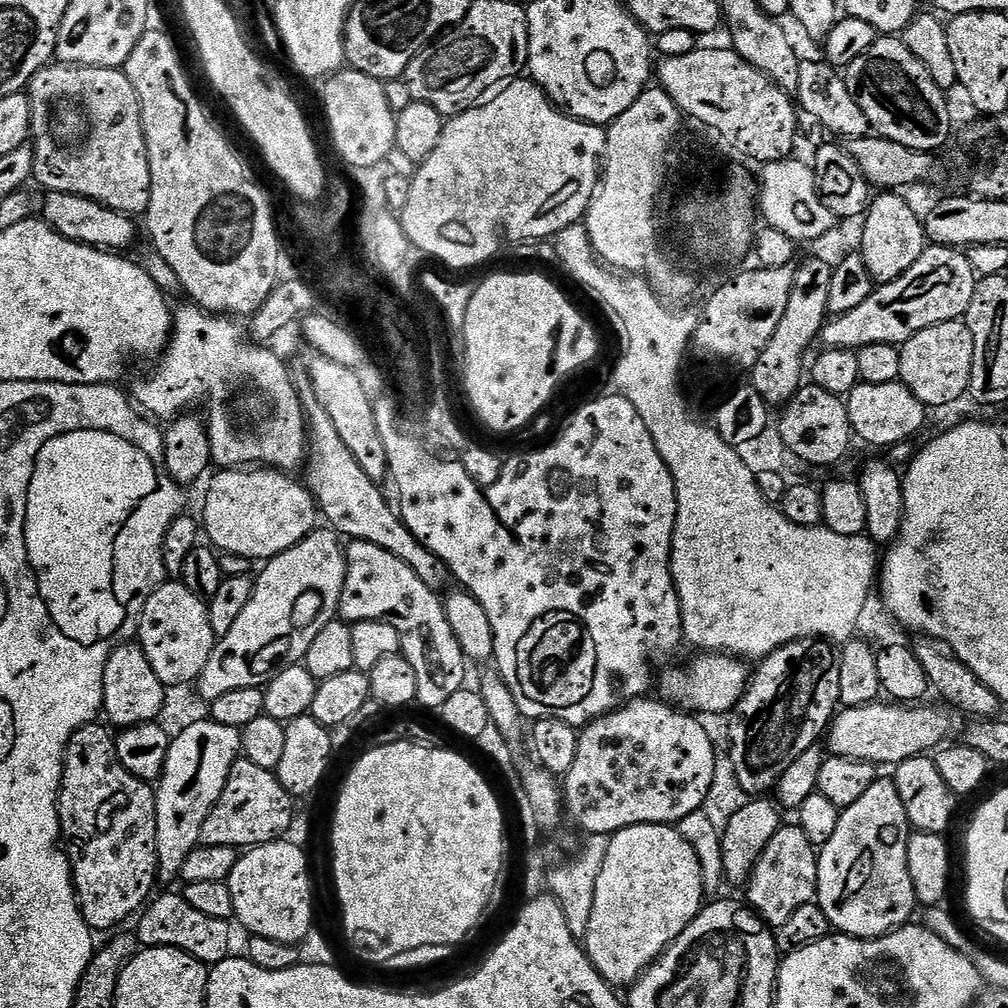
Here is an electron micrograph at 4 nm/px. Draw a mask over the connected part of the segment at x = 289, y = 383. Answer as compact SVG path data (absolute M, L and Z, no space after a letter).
M184 302L180 309L175 309L172 334L167 348L159 357L160 365L153 370L149 380L140 380L133 386L131 395L149 417L161 416L164 422L171 422L204 404L203 415L206 417L212 458L217 465L220 463L221 469L263 466L292 474L295 468L305 467L310 452L310 429L298 384L292 381L283 358L270 349L251 342L245 325L239 319L205 312L194 303Z

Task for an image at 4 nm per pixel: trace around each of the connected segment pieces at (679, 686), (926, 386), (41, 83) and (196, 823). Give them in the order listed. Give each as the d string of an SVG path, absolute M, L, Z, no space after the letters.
M701 651L685 668L668 670L661 680L659 677L658 688L664 691L662 696L665 701L689 713L709 712L710 715L716 716L719 712L731 713L736 703L744 697L749 679L750 668L743 659L722 652Z
M963 319L926 326L926 330L918 330L905 344L899 345L899 350L902 358L899 383L905 384L929 409L944 408L955 400L965 399L974 366L974 334L970 334L967 323Z
M53 62L34 74L26 91L32 115L30 143L34 150L32 175L35 183L40 183L39 187L48 192L78 194L82 198L102 202L102 206L110 206L127 216L143 217L150 206L152 193L150 162L138 94L128 75L118 68L91 68Z
M211 718L193 719L180 733L172 736L172 745L166 754L164 775L155 785L156 793L156 833L158 834L158 876L161 881L176 880L185 864L186 858L201 845L202 826L206 826L206 818L214 810L218 798L222 798L222 790L226 790L226 782L232 773L236 760L242 756L241 729L234 726L222 726Z

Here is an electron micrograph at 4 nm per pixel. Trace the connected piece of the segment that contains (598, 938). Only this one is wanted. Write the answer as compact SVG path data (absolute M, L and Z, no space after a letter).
M640 824L620 829L613 833L608 841L606 858L602 862L602 870L598 874L598 886L594 886L594 910L590 910L590 926L584 935L582 947L588 953L592 965L600 972L601 978L613 986L619 986L619 984L631 986L643 976L644 971L654 961L659 960L664 951L676 941L678 934L682 934L682 930L686 930L686 926L690 926L690 922L694 922L694 918L700 913L705 900L704 875L702 874L702 866L698 862L698 854L694 854L694 846L690 846L690 842L686 842L686 838L673 825Z

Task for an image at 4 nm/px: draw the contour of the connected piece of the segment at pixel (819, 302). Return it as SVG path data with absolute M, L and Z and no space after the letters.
M804 260L795 265L794 286L790 286L790 302L786 302L786 314L782 314L778 330L774 330L770 342L766 342L760 351L758 362L750 369L750 386L758 390L758 394L762 394L770 406L787 404L789 398L802 387L806 376L804 355L812 343L815 345L819 341L820 331L830 316L828 298L832 269L833 265L824 260Z

